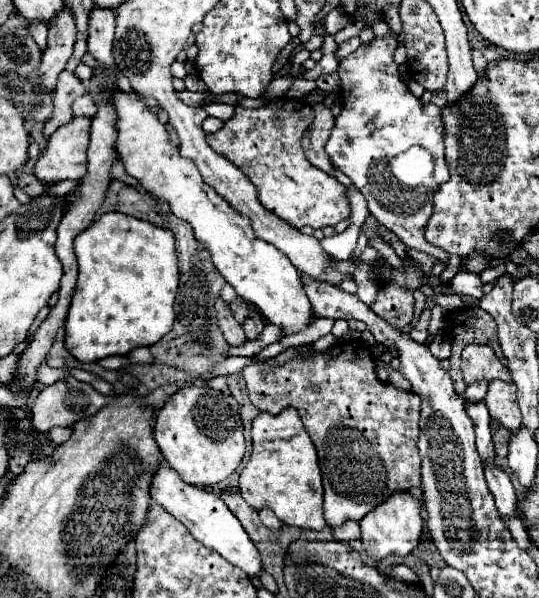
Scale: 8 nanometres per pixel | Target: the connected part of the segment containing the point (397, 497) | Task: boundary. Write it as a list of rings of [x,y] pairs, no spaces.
[[[396,491],[392,493],[392,497],[388,497],[388,501],[372,509],[368,517],[362,517],[360,527],[362,527],[362,545],[370,557],[384,559],[388,555],[408,555],[416,549],[422,537],[422,527],[424,527],[422,503],[414,499],[408,491]]]

